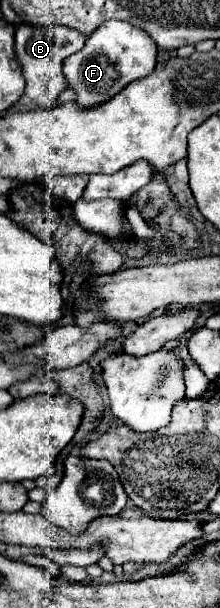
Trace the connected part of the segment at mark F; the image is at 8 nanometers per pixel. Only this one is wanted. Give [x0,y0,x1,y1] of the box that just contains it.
[64,20,158,108]

